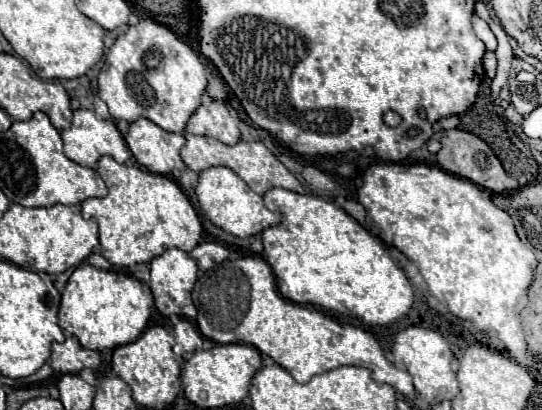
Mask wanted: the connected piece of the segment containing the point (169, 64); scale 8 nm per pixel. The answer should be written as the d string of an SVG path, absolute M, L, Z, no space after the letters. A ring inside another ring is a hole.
M144 18L120 34L106 52L104 64L98 74L98 96L106 102L116 120L124 118L134 122L144 116L162 130L180 134L188 118L200 106L200 96L206 90L206 62L172 30L152 18Z

